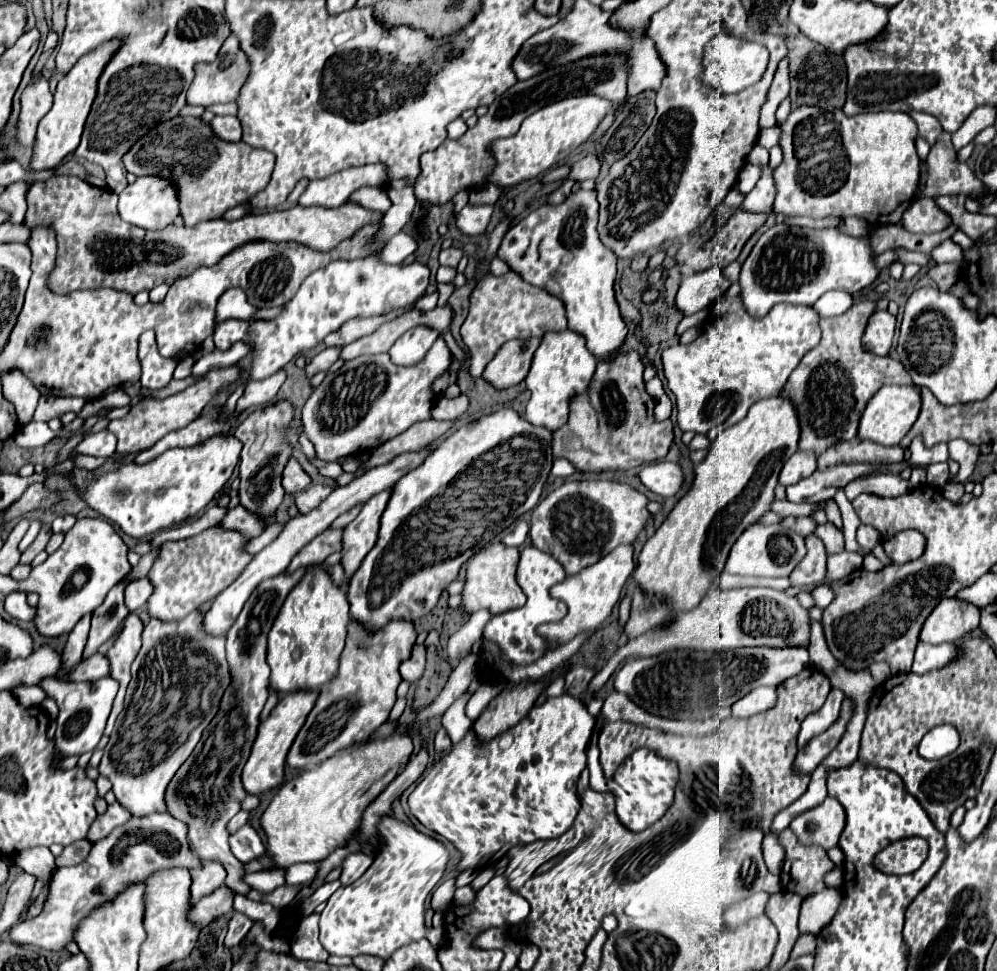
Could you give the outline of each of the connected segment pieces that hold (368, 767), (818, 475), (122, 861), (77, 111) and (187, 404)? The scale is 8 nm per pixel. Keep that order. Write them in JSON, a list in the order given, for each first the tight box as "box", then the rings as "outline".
[{"box":[261,733,413,869],"outline":[[[405,733],[373,743],[357,743],[335,753],[315,769],[283,783],[271,805],[261,815],[267,835],[265,855],[273,859],[269,869],[287,869],[295,863],[313,863],[331,855],[357,831],[365,807],[395,779],[401,765],[409,761],[413,743]]]},{"box":[787,465,875,503],"outline":[[[839,465],[833,471],[815,471],[811,477],[789,485],[787,487],[787,499],[793,503],[819,503],[835,495],[837,487],[845,487],[849,481],[853,481],[859,475],[871,473],[875,467],[871,465]]]},{"box":[9,813,201,951],"outline":[[[153,813],[143,819],[129,819],[125,825],[117,827],[105,839],[93,843],[89,853],[89,841],[77,841],[63,849],[57,857],[57,863],[67,863],[75,867],[59,867],[49,883],[47,901],[43,903],[43,911],[37,917],[25,919],[17,923],[9,931],[9,939],[17,945],[35,945],[47,951],[63,951],[67,943],[73,941],[73,935],[83,917],[87,917],[95,907],[113,901],[121,891],[129,889],[129,885],[145,883],[153,871],[185,867],[197,869],[201,867],[201,859],[195,855],[187,827],[179,819],[173,819],[169,813]]]},{"box":[31,41,117,171],"outline":[[[111,41],[111,43],[105,43],[105,45],[97,47],[95,51],[87,53],[87,55],[83,55],[73,65],[73,69],[59,81],[57,91],[55,91],[53,107],[39,121],[39,129],[37,129],[37,137],[35,137],[35,145],[33,145],[31,169],[35,169],[35,171],[53,169],[53,167],[61,165],[61,161],[77,149],[77,145],[81,141],[81,133],[83,133],[87,113],[89,113],[91,103],[95,99],[95,93],[97,93],[97,79],[99,79],[103,67],[107,65],[107,61],[111,59],[115,49],[117,49],[117,41]]]},{"box":[107,365,243,455],"outline":[[[231,365],[227,369],[213,369],[207,375],[203,375],[201,379],[197,379],[197,383],[193,383],[185,391],[175,393],[175,395],[171,395],[167,399],[141,399],[137,405],[131,407],[127,417],[109,421],[109,425],[107,425],[107,429],[113,431],[117,435],[117,439],[119,439],[117,441],[117,453],[119,455],[139,453],[139,451],[151,447],[153,443],[157,443],[169,431],[175,431],[175,429],[181,429],[181,427],[189,425],[219,395],[221,387],[227,387],[231,383],[235,383],[241,377],[241,373],[243,371],[241,371],[239,365]]]}]

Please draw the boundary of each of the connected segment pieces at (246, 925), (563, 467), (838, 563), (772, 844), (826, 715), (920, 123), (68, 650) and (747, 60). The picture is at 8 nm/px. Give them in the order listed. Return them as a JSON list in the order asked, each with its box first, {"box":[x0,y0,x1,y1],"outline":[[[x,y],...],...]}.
[{"box":[225,911,253,947],"outline":[[[233,911],[229,923],[227,923],[227,937],[225,937],[225,945],[227,947],[233,947],[233,945],[239,945],[243,941],[243,937],[247,935],[247,931],[253,927],[253,921],[239,913],[239,911]]]},{"box":[553,457,575,477],"outline":[[[563,457],[561,459],[555,459],[555,463],[553,463],[553,475],[557,475],[557,477],[567,477],[567,475],[571,475],[575,471],[575,467],[569,463],[569,461],[565,461]]]},{"box":[827,551,863,581],"outline":[[[841,551],[837,555],[831,555],[827,561],[827,579],[835,581],[841,577],[847,577],[851,571],[863,567],[863,555],[851,553],[851,551]]]},{"box":[763,835,783,875],"outline":[[[765,835],[763,839],[763,853],[765,853],[765,863],[773,875],[779,875],[781,865],[783,865],[783,849],[777,843],[773,835]]]},{"box":[797,689,843,749],"outline":[[[831,689],[825,705],[819,711],[805,717],[805,721],[801,723],[801,727],[805,727],[805,731],[801,731],[799,739],[797,739],[799,749],[803,749],[815,735],[823,733],[837,719],[837,713],[839,713],[839,707],[841,707],[841,697],[843,697],[841,691]]]},{"box":[909,111,943,145],"outline":[[[911,111],[909,115],[915,119],[915,123],[917,123],[917,127],[919,127],[919,135],[921,135],[923,139],[927,139],[929,145],[935,145],[937,139],[939,139],[939,135],[943,133],[941,123],[937,123],[937,119],[931,117],[931,115],[927,115],[927,113]]]},{"box":[61,615,91,667],"outline":[[[85,615],[79,619],[79,623],[75,625],[75,629],[69,633],[65,649],[61,653],[61,663],[65,663],[65,667],[73,667],[73,663],[81,661],[81,653],[83,647],[87,643],[87,633],[89,633],[89,621],[91,615]]]},{"box":[703,31,769,95],"outline":[[[721,31],[707,47],[703,57],[703,81],[711,87],[715,87],[720,94],[728,95],[743,91],[745,87],[751,87],[761,79],[769,63],[769,51],[753,41],[745,41],[739,37],[729,35],[727,31]]]}]

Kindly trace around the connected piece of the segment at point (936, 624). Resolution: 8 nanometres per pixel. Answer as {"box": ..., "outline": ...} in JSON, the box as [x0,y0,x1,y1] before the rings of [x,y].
{"box":[919,597,979,643],"outline":[[[957,597],[943,599],[927,617],[919,639],[925,643],[955,643],[979,625],[979,607]]]}

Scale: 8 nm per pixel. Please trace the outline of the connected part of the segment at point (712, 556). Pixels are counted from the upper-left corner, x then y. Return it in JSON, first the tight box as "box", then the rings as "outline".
{"box":[633,395,799,611],"outline":[[[775,395],[755,403],[741,423],[725,429],[711,443],[707,457],[695,467],[693,487],[675,505],[675,509],[669,513],[665,523],[655,531],[655,535],[647,539],[639,555],[639,565],[633,573],[633,581],[647,593],[655,593],[669,599],[675,611],[687,611],[697,607],[697,603],[705,597],[709,587],[717,583],[717,577],[723,571],[731,545],[745,531],[745,527],[755,523],[769,509],[769,503],[773,501],[773,489],[777,485],[777,475],[785,459],[789,459],[797,451],[797,441],[799,441],[799,421],[793,405],[787,399]]]}

